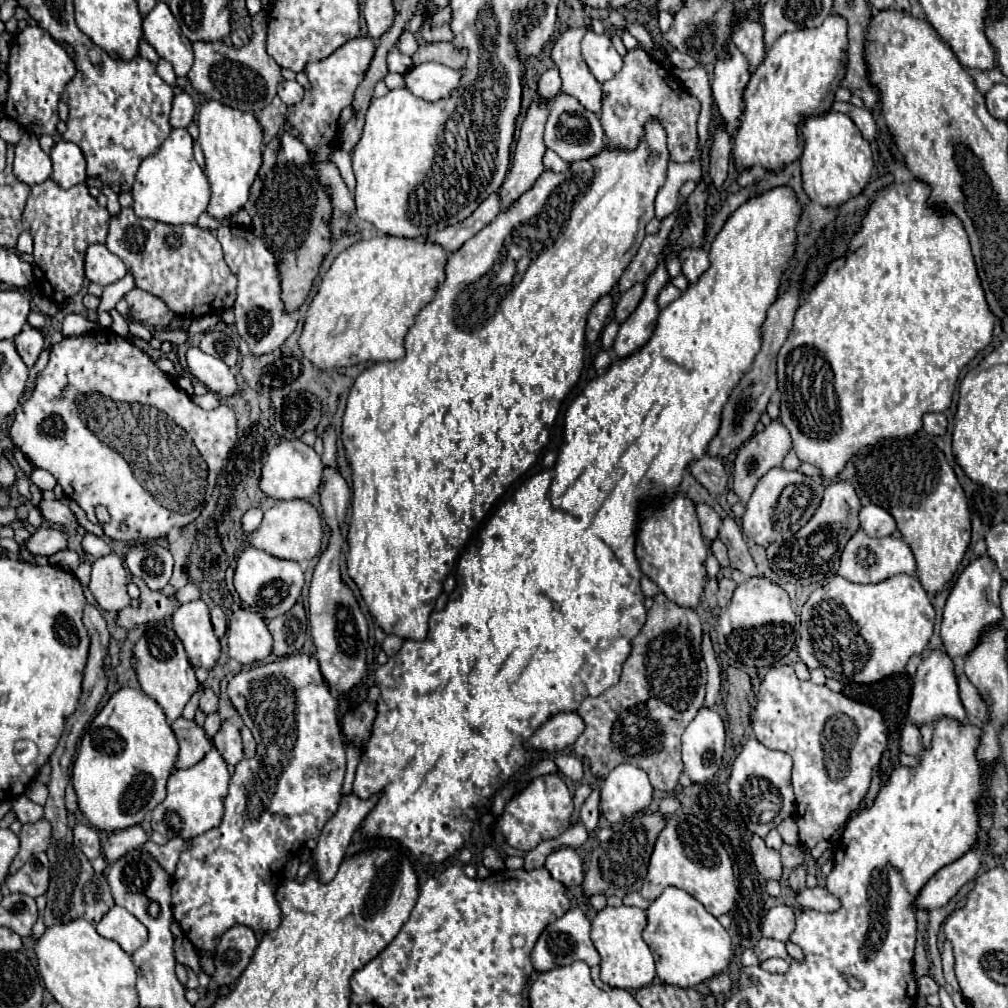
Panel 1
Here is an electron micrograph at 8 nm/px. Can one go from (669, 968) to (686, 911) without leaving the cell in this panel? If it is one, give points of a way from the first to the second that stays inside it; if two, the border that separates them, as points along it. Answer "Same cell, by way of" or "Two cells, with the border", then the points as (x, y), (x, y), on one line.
Same cell, by way of (678, 953)

